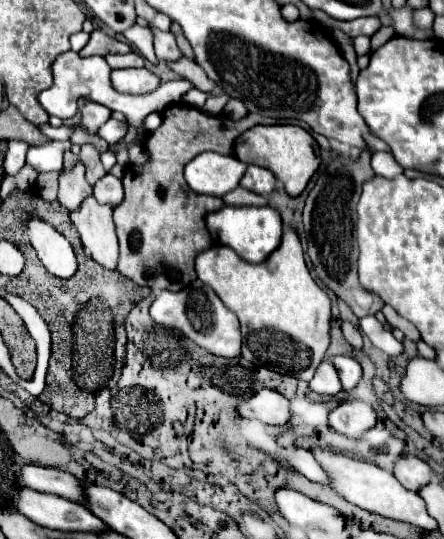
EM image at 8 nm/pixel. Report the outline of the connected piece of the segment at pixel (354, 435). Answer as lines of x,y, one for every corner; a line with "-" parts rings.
358,399
344,401
330,413
330,427
350,439
360,439
362,433
372,429
374,425
376,411
368,403

